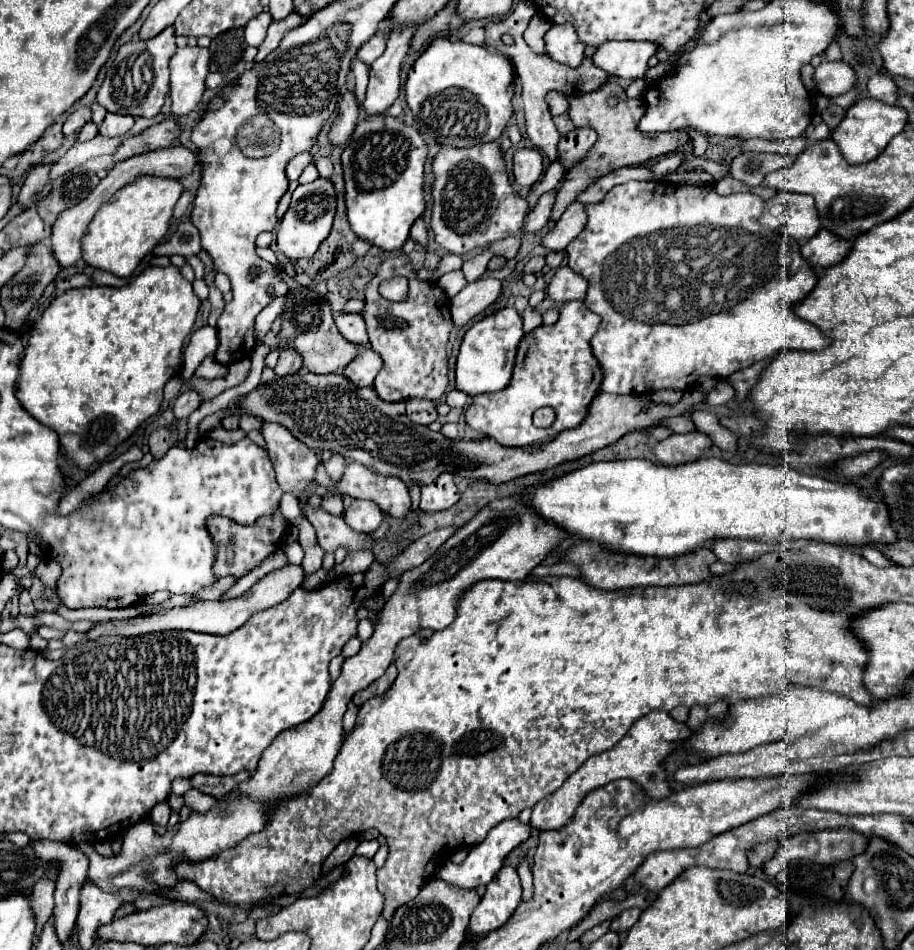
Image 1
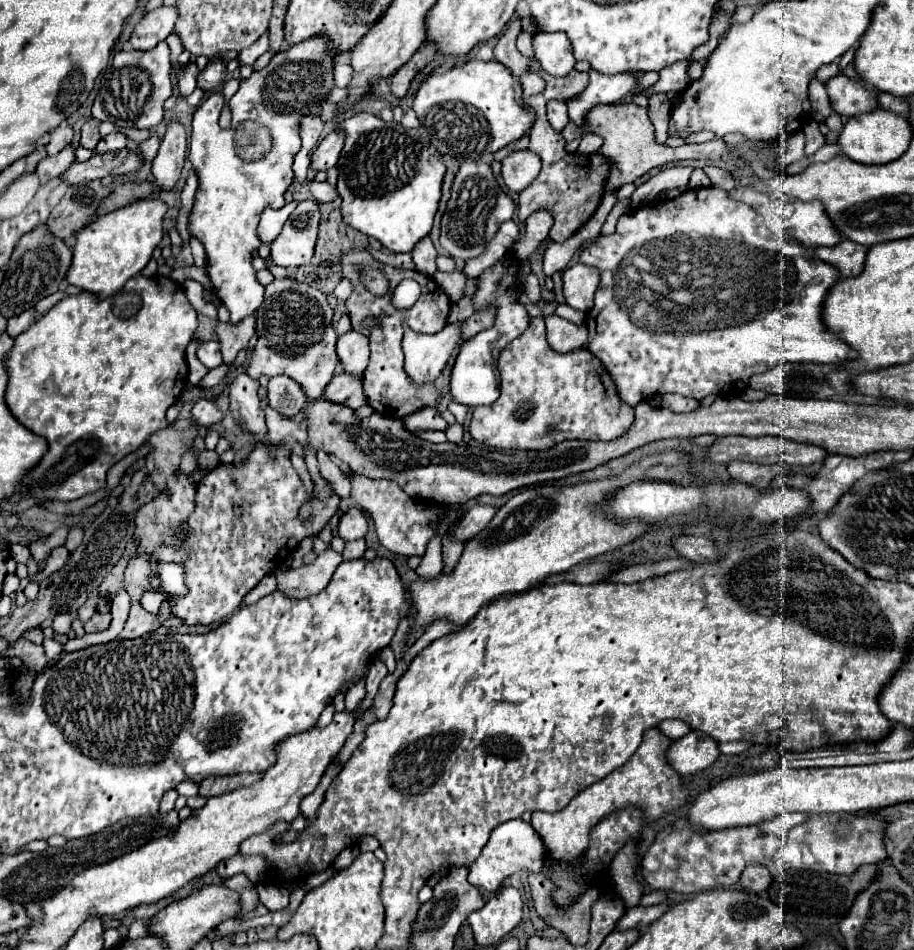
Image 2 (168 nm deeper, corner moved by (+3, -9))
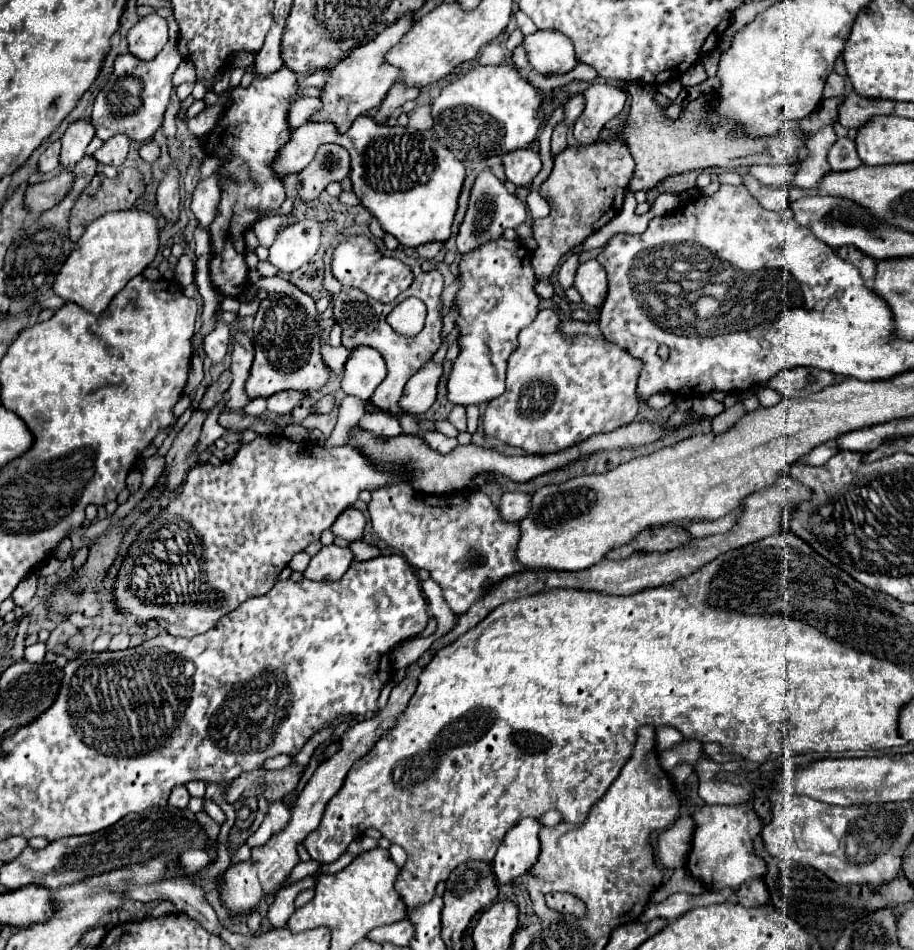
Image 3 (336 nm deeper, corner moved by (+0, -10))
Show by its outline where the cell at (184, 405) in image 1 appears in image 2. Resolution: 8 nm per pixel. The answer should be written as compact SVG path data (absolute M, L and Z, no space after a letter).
M199 400L193 404L193 420L205 428L211 428L213 424L223 420L223 410L219 410L219 406L213 400Z

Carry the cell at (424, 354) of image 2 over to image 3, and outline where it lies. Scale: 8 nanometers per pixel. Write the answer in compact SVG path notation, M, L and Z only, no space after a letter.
M428 359L406 383L404 395L400 399L402 413L422 415L430 409L430 405L436 401L436 387L442 375L442 363L436 363L434 359Z

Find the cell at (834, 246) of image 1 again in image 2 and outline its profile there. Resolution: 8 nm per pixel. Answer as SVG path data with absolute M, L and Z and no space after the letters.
M843 240L835 248L831 248L831 252L833 252L833 266L841 270L841 278L849 278L863 272L869 248L859 246L857 242Z

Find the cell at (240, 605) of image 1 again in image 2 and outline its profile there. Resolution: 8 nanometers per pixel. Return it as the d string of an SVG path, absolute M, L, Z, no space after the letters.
M331 546L317 554L311 564L303 564L297 570L281 570L277 574L279 590L293 598L305 598L311 594L319 594L331 582L335 568L343 562L343 556L337 554Z

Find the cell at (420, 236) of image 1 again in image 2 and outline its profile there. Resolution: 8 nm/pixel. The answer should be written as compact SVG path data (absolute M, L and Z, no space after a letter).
M423 238L415 250L411 252L413 254L413 260L415 260L415 266L421 274L427 274L427 276L433 276L437 272L437 266L435 266L435 258L437 258L437 250L431 242L431 238Z

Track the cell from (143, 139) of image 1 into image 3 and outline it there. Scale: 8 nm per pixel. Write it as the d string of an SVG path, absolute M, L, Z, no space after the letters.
M66 169L48 181L30 185L26 191L26 205L30 211L50 209L50 207L58 205L62 201L62 197L66 197L70 193L72 185L74 185L74 173Z

